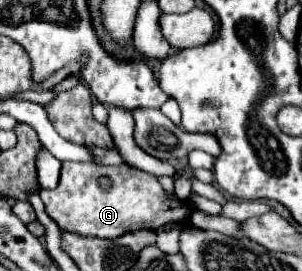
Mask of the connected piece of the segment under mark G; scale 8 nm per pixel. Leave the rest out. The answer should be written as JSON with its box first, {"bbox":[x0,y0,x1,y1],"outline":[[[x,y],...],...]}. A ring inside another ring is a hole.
{"bbox":[41,161,191,239],"outline":[[[65,161],[61,167],[59,185],[53,191],[41,193],[47,215],[63,229],[77,233],[81,237],[99,237],[99,239],[117,239],[125,233],[137,229],[157,231],[167,223],[185,223],[191,217],[189,201],[179,199],[177,195],[167,195],[159,185],[157,177],[133,169],[127,163],[123,165],[95,165],[95,163],[79,163]],[[107,175],[113,181],[109,191],[101,191],[99,177]]]}

